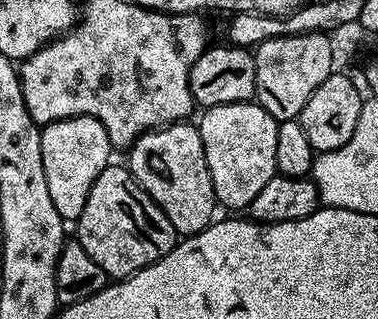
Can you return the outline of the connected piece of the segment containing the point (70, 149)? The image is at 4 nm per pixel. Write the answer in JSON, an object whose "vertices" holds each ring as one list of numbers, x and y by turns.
{"vertices":[[66,117,62,121,54,121,50,125,41,126,42,154,44,155,44,179,48,179,48,191,52,194,52,204,60,211,63,222,77,222,84,211,84,203,88,203,88,191,92,191,92,183,111,164,112,146,108,139,108,131,96,119,91,117]]}

